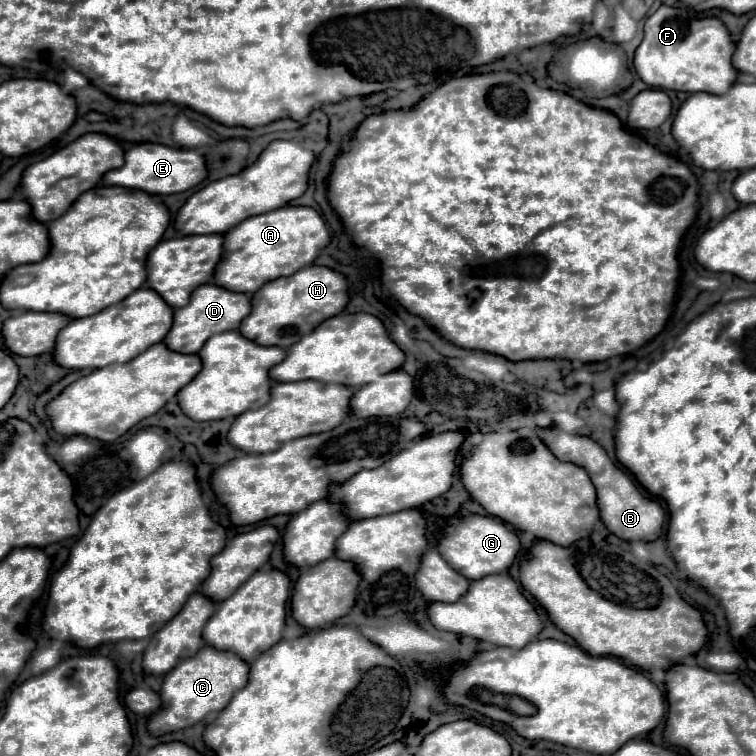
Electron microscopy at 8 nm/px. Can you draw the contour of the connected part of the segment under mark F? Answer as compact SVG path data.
M661 5L645 21L645 39L635 51L635 71L651 87L721 95L727 93L729 85L739 77L731 63L733 49L735 41L719 17L695 19L685 9Z

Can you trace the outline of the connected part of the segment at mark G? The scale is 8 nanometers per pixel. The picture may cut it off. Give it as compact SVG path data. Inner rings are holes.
M489 515L455 517L439 541L439 553L469 581L477 581L477 577L487 577L489 573L505 573L515 563L519 551L521 541L517 533L507 529L503 521L497 521Z

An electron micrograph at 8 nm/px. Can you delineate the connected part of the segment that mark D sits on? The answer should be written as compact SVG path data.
M215 283L201 285L191 293L191 301L187 307L175 309L173 327L165 337L165 343L169 349L179 353L199 353L205 341L213 333L225 333L237 329L241 321L249 315L249 309L251 309L251 301L247 293L229 293L229 289L221 289Z

